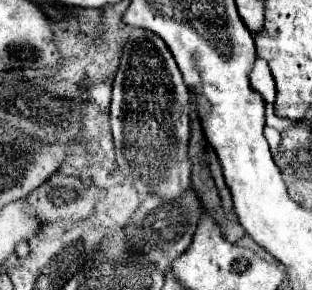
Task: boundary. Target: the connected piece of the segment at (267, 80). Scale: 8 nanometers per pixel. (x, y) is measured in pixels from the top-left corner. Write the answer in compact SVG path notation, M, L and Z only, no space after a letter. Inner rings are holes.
M256 59L254 69L250 71L250 85L254 91L258 91L266 103L274 103L276 99L276 85L274 85L274 77L270 73L270 67L266 63L266 59Z

